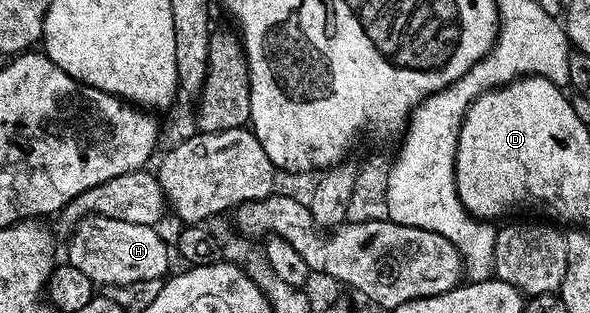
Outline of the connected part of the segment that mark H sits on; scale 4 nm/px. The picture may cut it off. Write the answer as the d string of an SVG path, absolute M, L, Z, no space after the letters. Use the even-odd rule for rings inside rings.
M89 214L74 223L72 230L75 231L67 246L66 261L81 268L93 283L124 286L135 284L137 280L160 280L172 269L167 246L155 226L129 224L125 220Z

